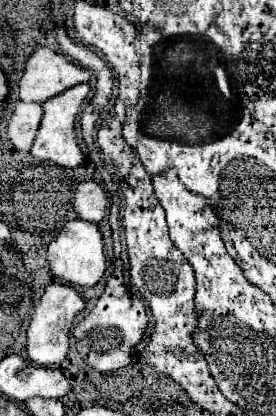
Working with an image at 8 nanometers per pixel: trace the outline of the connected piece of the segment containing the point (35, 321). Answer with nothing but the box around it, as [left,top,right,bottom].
[27,284,85,366]

